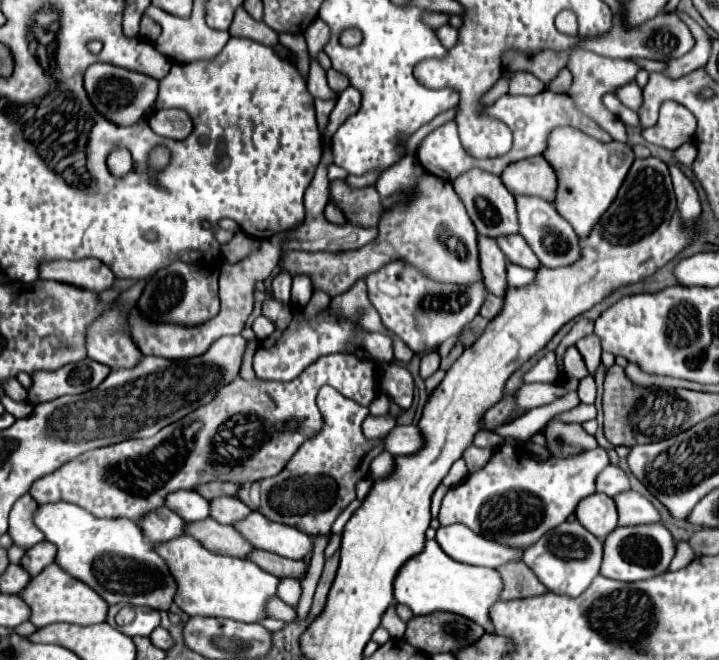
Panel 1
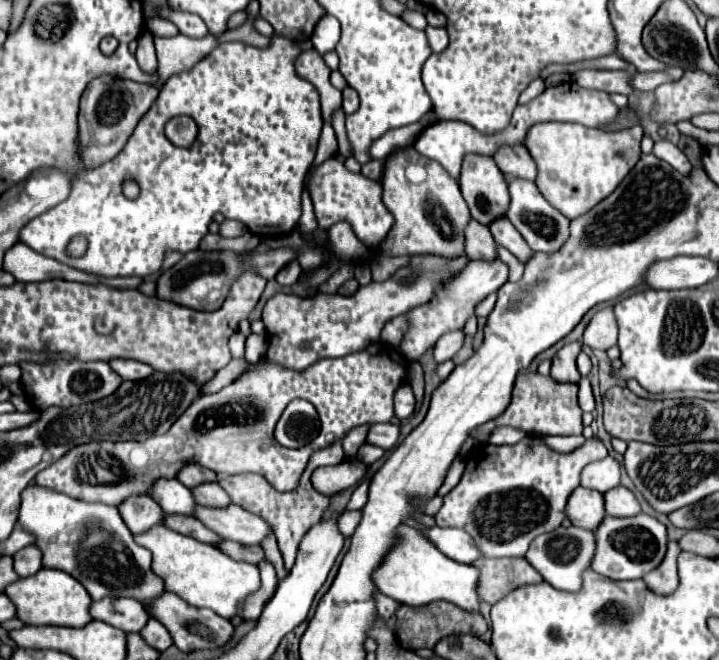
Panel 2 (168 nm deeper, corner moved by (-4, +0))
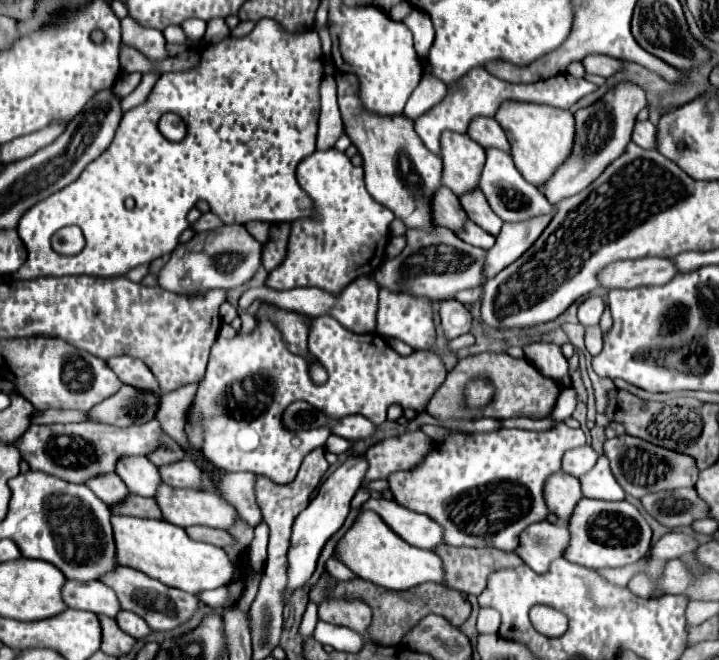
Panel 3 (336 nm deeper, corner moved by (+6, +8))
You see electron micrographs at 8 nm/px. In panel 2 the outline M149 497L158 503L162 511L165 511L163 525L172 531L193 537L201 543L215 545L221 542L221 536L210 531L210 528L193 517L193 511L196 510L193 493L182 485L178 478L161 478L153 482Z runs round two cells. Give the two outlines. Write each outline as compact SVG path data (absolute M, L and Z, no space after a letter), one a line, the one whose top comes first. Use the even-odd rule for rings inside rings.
M161 478L153 482L149 497L158 503L165 514L191 515L196 510L193 493L178 478Z
M165 514L163 525L176 533L193 537L201 543L215 545L215 543L221 542L221 536L210 531L210 528L205 527L196 517L193 517L193 514Z

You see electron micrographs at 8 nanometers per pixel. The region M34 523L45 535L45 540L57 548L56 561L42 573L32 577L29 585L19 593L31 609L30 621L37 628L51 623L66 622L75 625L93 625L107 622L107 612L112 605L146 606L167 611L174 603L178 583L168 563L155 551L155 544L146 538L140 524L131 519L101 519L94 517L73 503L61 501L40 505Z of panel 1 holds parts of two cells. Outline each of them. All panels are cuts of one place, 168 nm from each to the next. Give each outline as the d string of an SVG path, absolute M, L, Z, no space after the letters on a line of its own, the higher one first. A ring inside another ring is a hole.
M61 501L40 505L34 516L34 523L45 535L45 540L57 548L56 563L68 571L72 577L92 587L105 599L109 606L146 606L159 611L167 611L174 603L178 583L168 567L168 563L155 551L155 544L146 538L140 524L131 519L101 519L94 517L73 503Z
M52 563L42 573L32 577L29 585L19 593L22 600L31 609L30 621L37 628L46 627L51 623L66 622L75 625L93 625L107 622L109 605L92 587L72 577L58 563Z

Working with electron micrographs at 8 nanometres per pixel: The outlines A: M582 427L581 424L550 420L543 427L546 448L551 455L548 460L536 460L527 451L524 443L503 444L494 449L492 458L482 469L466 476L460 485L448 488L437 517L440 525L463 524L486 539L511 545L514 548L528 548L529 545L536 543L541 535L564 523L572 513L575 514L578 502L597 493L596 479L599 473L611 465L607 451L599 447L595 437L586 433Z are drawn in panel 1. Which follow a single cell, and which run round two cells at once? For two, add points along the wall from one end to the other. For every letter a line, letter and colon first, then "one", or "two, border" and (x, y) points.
A: two, border (598, 446), (573, 456), (551, 457)

